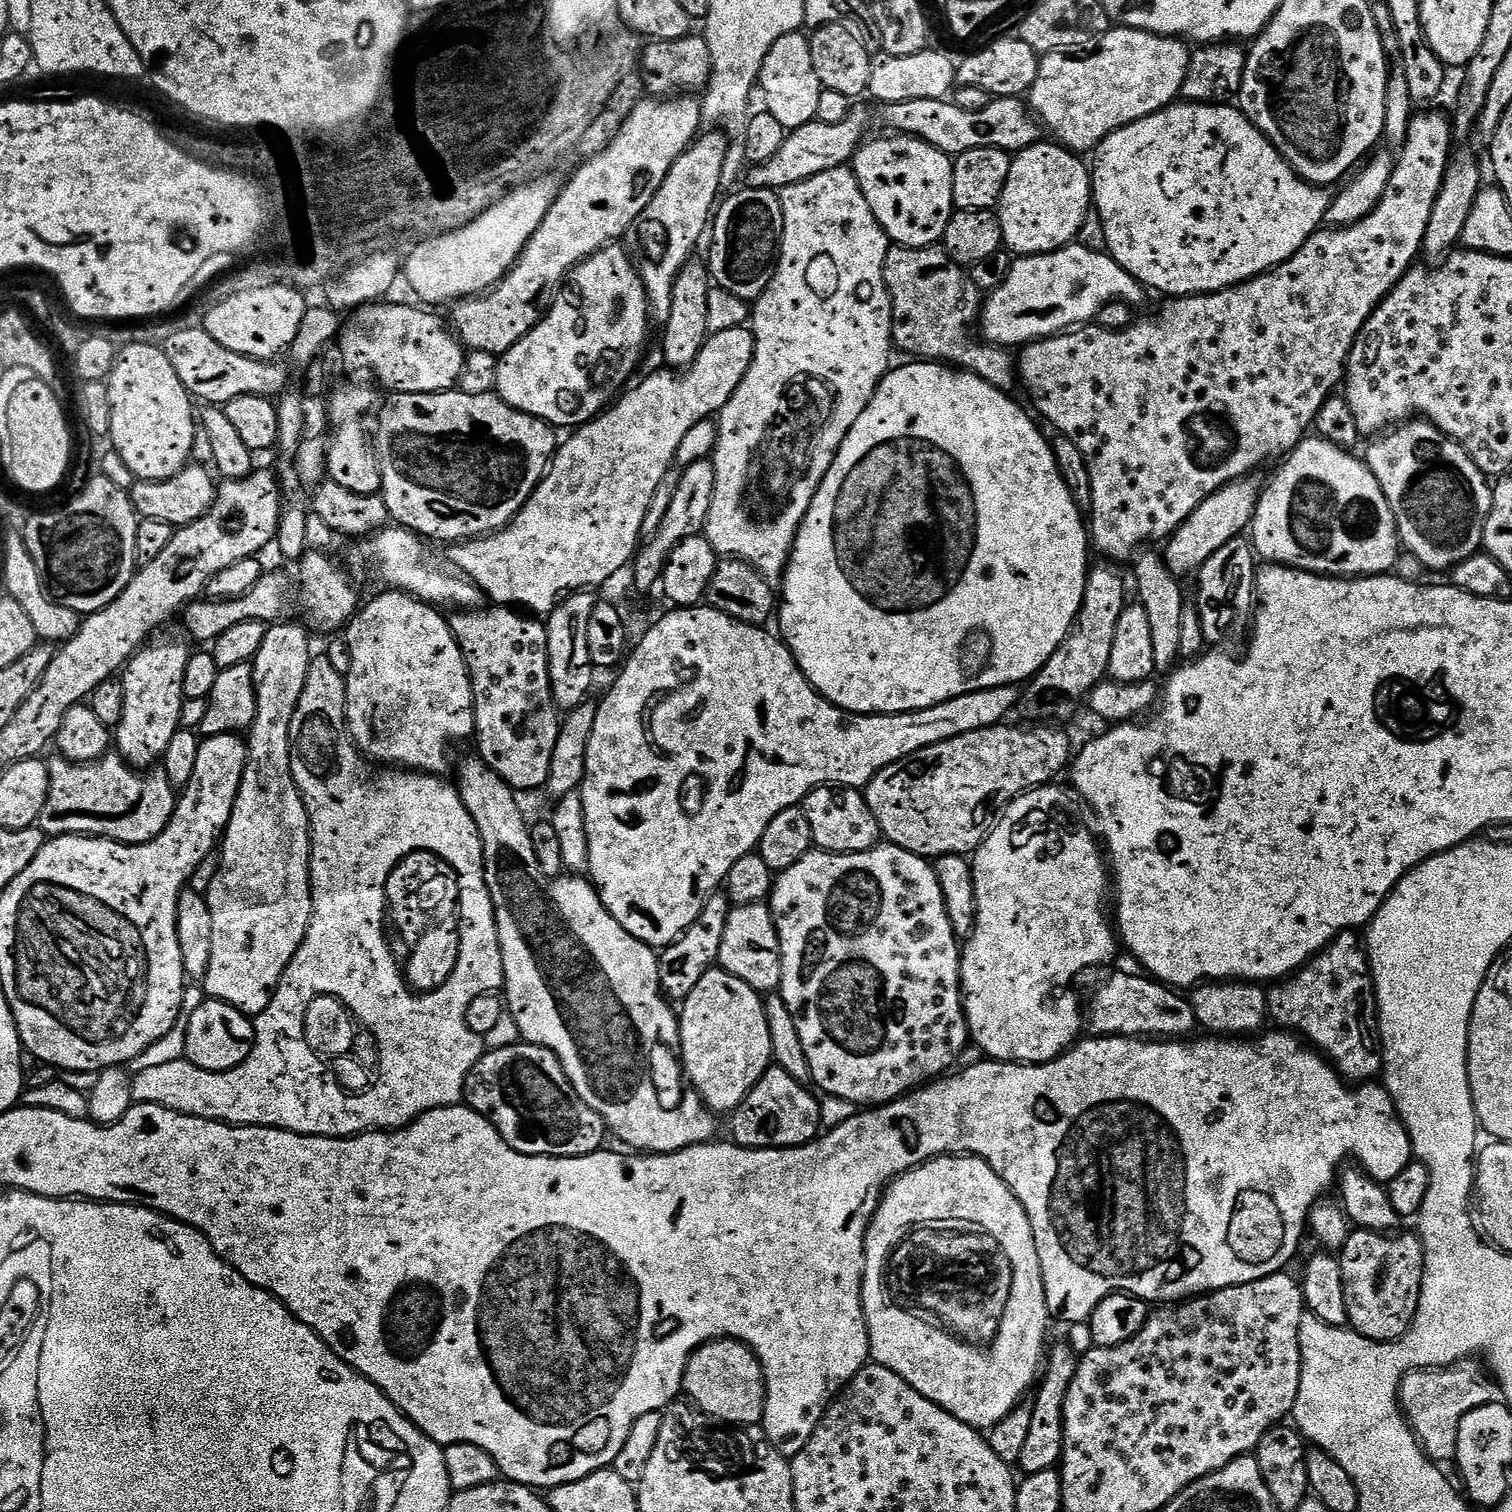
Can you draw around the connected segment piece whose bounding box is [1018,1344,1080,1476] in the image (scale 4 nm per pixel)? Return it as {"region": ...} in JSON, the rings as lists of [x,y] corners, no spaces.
{"region":[[[1056,1344],[1047,1349],[1046,1363],[1042,1368],[1042,1375],[1038,1380],[1038,1387],[1034,1392],[1033,1413],[1031,1415],[1030,1430],[1027,1431],[1026,1442],[1023,1443],[1022,1454],[1018,1463],[1024,1476],[1042,1474],[1053,1471],[1059,1465],[1062,1446],[1064,1445],[1064,1403],[1066,1390],[1070,1390],[1070,1382],[1078,1370],[1080,1356],[1068,1344]]]}

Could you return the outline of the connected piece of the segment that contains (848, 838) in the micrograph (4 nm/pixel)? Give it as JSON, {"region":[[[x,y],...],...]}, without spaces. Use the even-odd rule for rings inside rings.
{"region":[[[839,786],[816,788],[804,797],[802,807],[810,818],[812,843],[821,852],[865,852],[881,843],[878,818],[874,818],[863,791]]]}

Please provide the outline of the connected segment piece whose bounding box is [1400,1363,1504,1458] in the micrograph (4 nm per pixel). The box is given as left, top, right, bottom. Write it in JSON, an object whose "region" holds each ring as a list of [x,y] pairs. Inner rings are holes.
{"region":[[[1463,1363],[1454,1364],[1450,1368],[1418,1368],[1415,1372],[1409,1372],[1400,1383],[1400,1407],[1412,1428],[1415,1443],[1423,1448],[1427,1456],[1439,1457],[1440,1431],[1454,1434],[1458,1430],[1460,1420],[1470,1414],[1470,1410],[1478,1410],[1478,1406],[1487,1404],[1504,1403],[1504,1390],[1499,1385],[1486,1384],[1472,1376],[1464,1367]]]}

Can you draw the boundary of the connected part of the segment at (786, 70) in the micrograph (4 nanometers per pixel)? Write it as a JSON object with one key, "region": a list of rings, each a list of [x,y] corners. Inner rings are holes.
{"region":[[[798,31],[778,38],[778,42],[770,46],[770,54],[766,54],[760,71],[758,88],[764,91],[763,107],[782,122],[785,130],[806,126],[818,114],[822,89],[818,74],[814,74],[814,58],[810,58],[810,39],[804,35],[803,31]]]}

